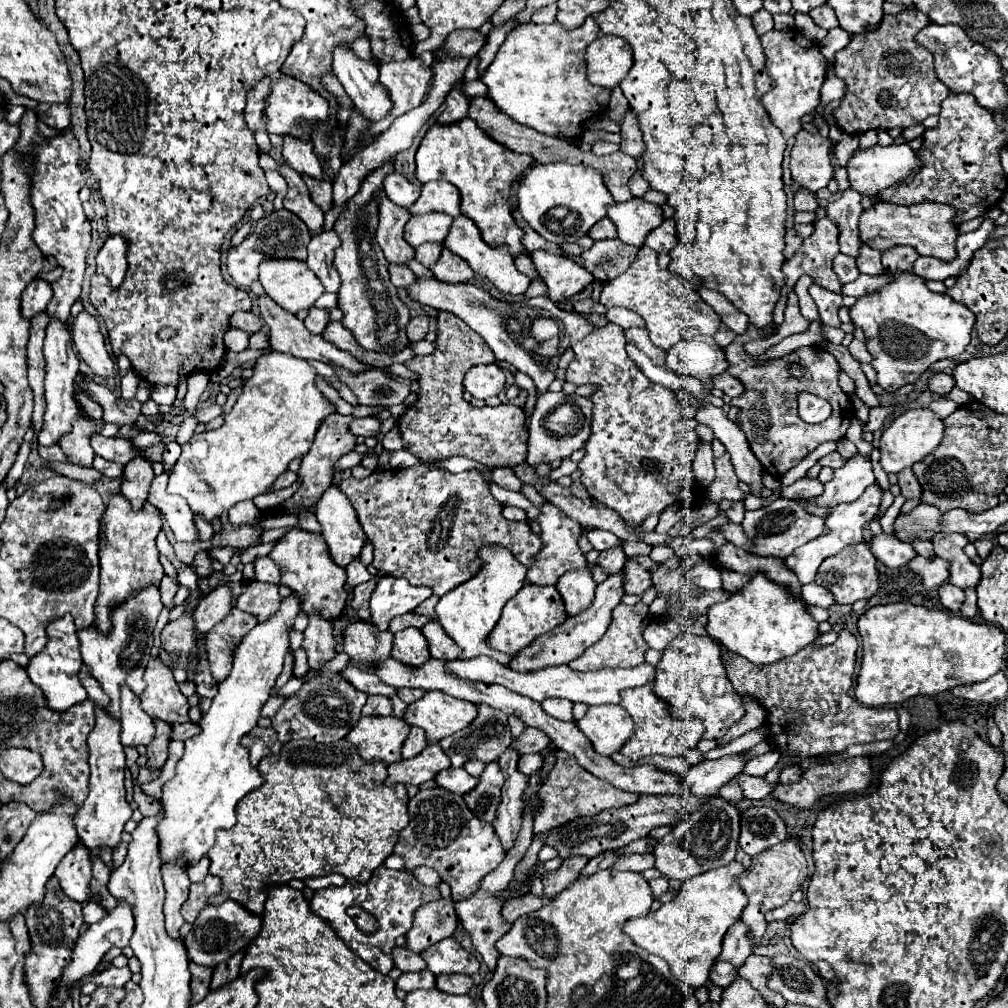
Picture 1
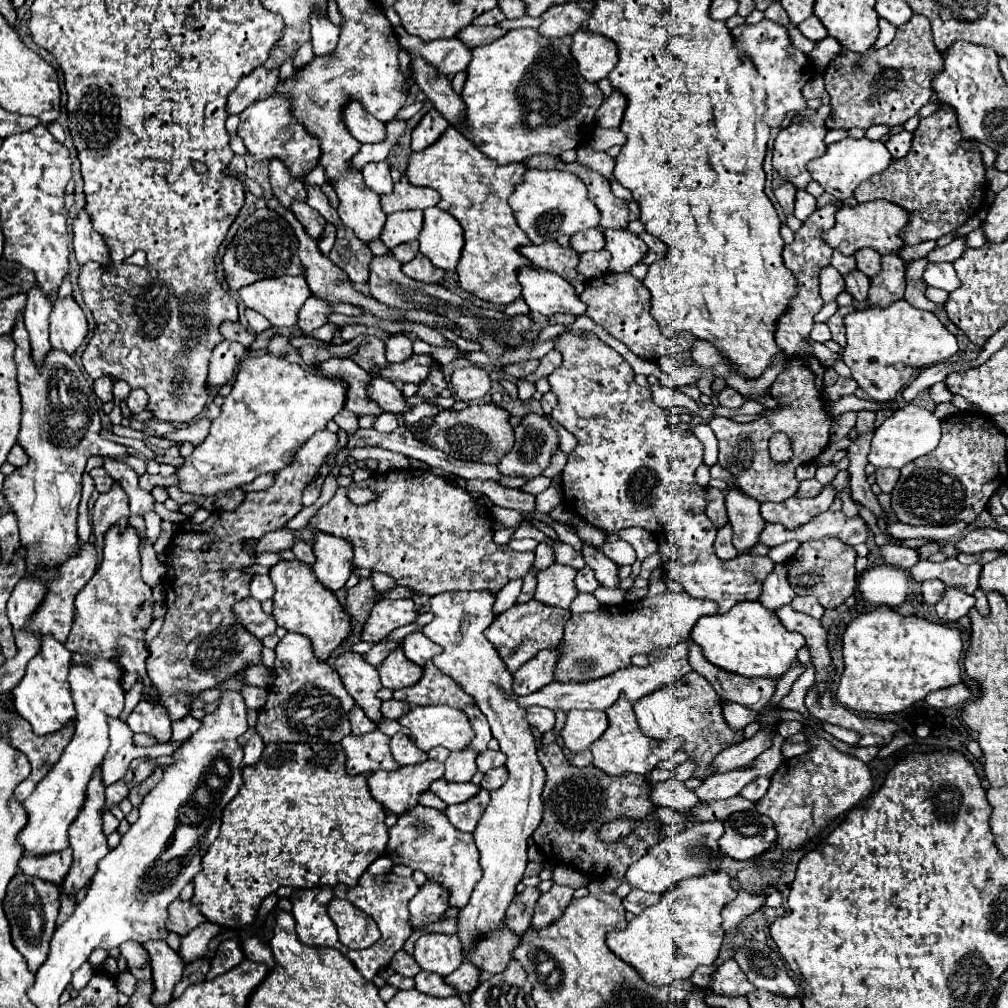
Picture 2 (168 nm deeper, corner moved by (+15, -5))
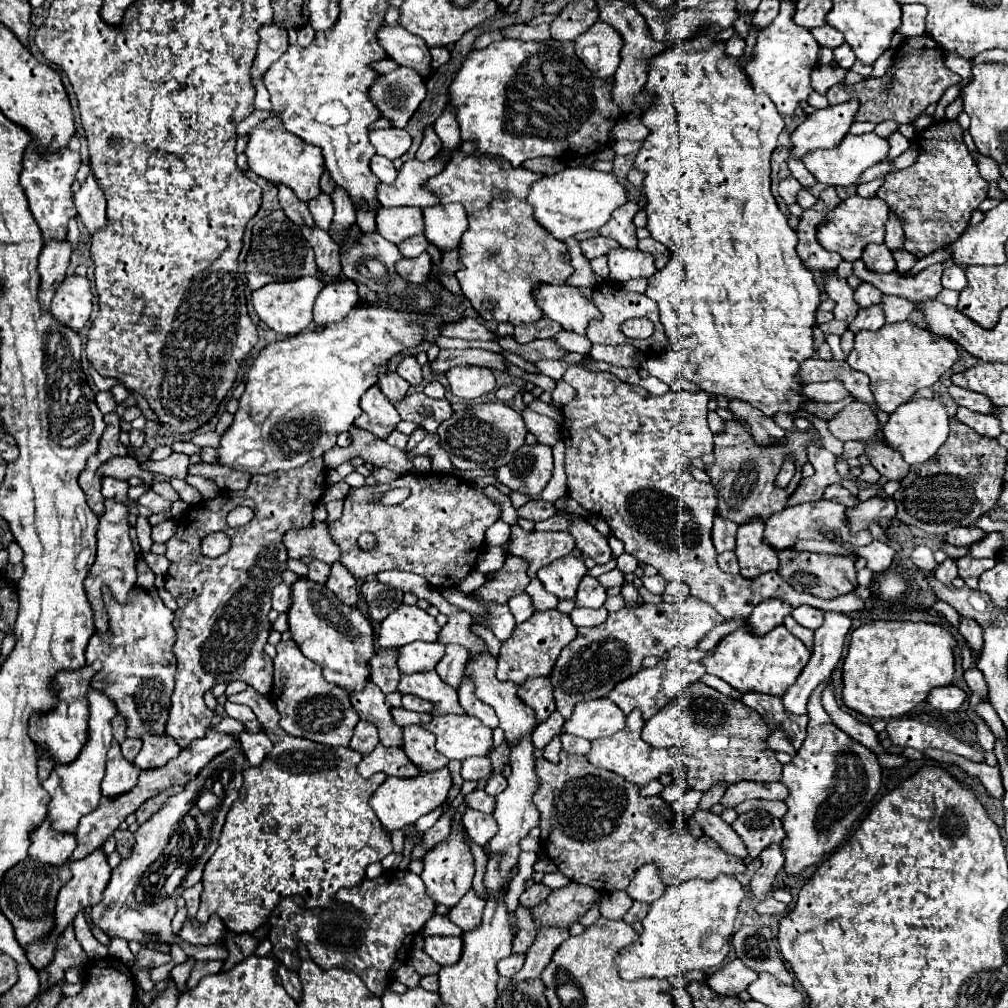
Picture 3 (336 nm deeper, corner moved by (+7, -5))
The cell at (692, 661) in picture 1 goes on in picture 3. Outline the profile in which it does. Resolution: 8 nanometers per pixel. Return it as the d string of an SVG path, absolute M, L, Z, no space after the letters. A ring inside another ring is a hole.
M694 683L682 697L678 697L678 703L668 703L660 713L648 719L642 729L642 739L658 749L682 749L676 749L674 755L680 757L680 765L686 767L690 787L696 791L708 791L718 783L780 781L782 765L778 763L776 753L764 749L764 737L768 737L768 733L770 729L762 717L740 699L722 695L708 685Z

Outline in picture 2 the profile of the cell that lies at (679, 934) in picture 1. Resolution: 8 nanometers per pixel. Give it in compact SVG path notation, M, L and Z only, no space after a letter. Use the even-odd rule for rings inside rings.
M712 871L708 875L684 879L670 887L658 903L644 909L634 917L626 929L610 931L606 937L608 947L654 985L668 985L676 979L688 979L696 967L712 965L722 947L724 931L720 927L720 911L738 891L732 887L730 877L724 871Z

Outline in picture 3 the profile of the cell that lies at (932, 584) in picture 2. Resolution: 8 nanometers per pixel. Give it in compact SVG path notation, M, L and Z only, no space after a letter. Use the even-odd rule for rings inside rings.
M946 559L944 563L938 565L938 569L934 571L934 577L942 583L952 583L958 577L958 569L956 569L956 561L954 559Z

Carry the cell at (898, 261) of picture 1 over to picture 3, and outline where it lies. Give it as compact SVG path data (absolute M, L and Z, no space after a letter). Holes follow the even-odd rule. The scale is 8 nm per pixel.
M884 243L866 245L866 249L862 253L862 261L864 261L866 269L874 271L874 273L892 273L896 269L896 261L892 257L892 251Z

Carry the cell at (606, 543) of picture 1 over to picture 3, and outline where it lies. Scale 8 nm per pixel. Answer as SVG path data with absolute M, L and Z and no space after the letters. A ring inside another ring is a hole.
M622 553L622 555L616 559L616 565L618 565L618 569L620 569L622 573L634 573L636 567L638 567L638 561L636 561L636 557L632 557L632 555L628 555L628 553Z

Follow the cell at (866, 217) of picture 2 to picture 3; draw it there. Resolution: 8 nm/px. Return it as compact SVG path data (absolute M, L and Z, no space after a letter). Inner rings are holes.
M850 195L844 201L836 205L824 219L824 223L816 231L818 243L826 251L836 251L844 261L856 261L860 259L864 247L868 243L882 243L884 241L884 225L888 221L888 205L880 197L860 197L860 195ZM870 229L870 233L868 233Z

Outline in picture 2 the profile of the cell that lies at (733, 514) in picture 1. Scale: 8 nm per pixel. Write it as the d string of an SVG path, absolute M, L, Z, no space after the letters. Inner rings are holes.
M728 523L718 531L718 537L714 541L714 551L720 559L734 559L738 555L732 545L732 527Z

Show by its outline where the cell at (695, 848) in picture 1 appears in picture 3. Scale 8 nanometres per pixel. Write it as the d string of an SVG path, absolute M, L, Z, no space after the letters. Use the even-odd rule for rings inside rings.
M644 865L636 873L636 877L630 881L630 885L626 887L626 893L632 901L652 903L664 893L664 889L666 889L666 885L662 883L656 865Z

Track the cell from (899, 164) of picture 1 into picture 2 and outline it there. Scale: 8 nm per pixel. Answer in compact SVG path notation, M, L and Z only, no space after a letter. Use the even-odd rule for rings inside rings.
M846 137L846 139L838 141L838 143L834 143L834 145L828 145L828 149L826 149L826 153L822 157L812 159L808 163L808 171L810 171L812 179L818 181L824 187L826 193L830 193L834 199L844 201L844 199L852 197L854 189L860 183L868 181L868 177L874 177L874 175L882 173L890 165L890 161L892 161L892 155L890 155L890 151L886 149L884 143L870 141L866 137L864 139Z

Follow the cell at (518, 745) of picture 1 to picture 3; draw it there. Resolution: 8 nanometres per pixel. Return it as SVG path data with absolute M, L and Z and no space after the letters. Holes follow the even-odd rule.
M468 757L462 761L462 779L464 781L478 781L486 775L490 775L492 767L490 767L490 759L488 757Z

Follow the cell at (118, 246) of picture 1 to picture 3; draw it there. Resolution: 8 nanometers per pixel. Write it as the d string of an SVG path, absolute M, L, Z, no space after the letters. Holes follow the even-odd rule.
M88 173L86 181L80 185L80 191L74 195L74 203L78 209L78 217L82 219L90 235L94 235L98 229L104 227L106 199L92 173Z

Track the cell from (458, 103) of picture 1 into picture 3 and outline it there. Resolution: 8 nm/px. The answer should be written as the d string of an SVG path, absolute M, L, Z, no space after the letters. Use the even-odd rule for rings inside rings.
M428 127L426 133L424 133L424 141L422 141L420 149L416 151L416 159L418 159L418 161L428 161L428 159L432 159L440 149L442 149L442 143L440 143L438 135L434 133L432 127Z

